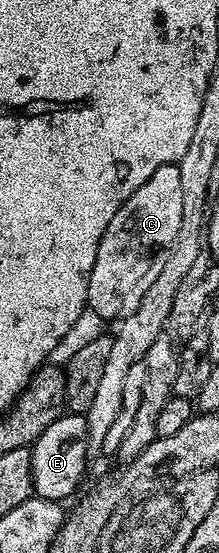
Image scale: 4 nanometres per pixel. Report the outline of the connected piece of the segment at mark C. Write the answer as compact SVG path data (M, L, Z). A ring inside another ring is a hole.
M164 164L123 202L123 206L107 222L103 238L99 242L99 254L95 254L95 266L91 266L91 278L87 286L88 311L99 314L106 322L120 322L139 310L143 294L151 282L159 278L175 238L179 238L179 226L183 226L183 189L177 164Z

